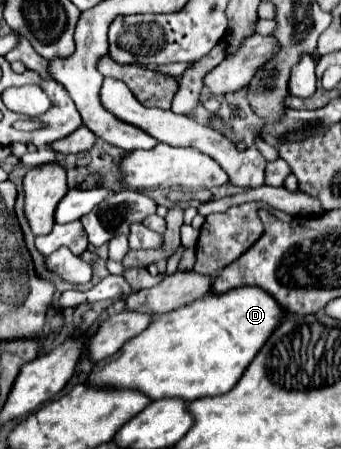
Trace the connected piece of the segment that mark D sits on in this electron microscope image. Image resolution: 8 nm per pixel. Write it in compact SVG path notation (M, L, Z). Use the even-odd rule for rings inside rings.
M241 287L241 291L225 291L225 295L207 295L171 313L157 315L153 325L129 339L115 355L97 363L89 375L89 383L97 387L137 389L155 399L179 397L193 401L227 393L245 373L265 339L285 321L281 307L257 291L257 287Z

